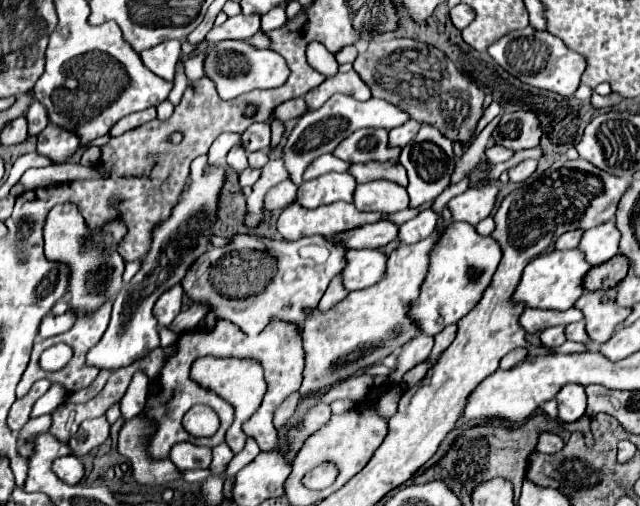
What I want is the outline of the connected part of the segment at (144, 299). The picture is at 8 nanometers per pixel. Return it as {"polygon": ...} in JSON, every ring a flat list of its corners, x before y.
{"polygon":[[197,156,193,160,189,186,185,194,181,194,181,202,173,208,171,218,161,222,161,226,157,226,157,230,153,232,153,246,149,254,143,258,141,270,131,278,129,284,125,284,121,294,115,298,109,328,105,330,97,346,93,346,87,352,85,362,89,366,115,372,143,358,151,350,161,348,159,330,157,330,159,326,151,314,153,304,165,290,179,284,181,274,185,274,185,270,189,268,189,262,193,262,197,254,205,252,207,236,211,234,211,226,217,222,217,198,223,180,225,180,223,168,209,166,207,156]]}

